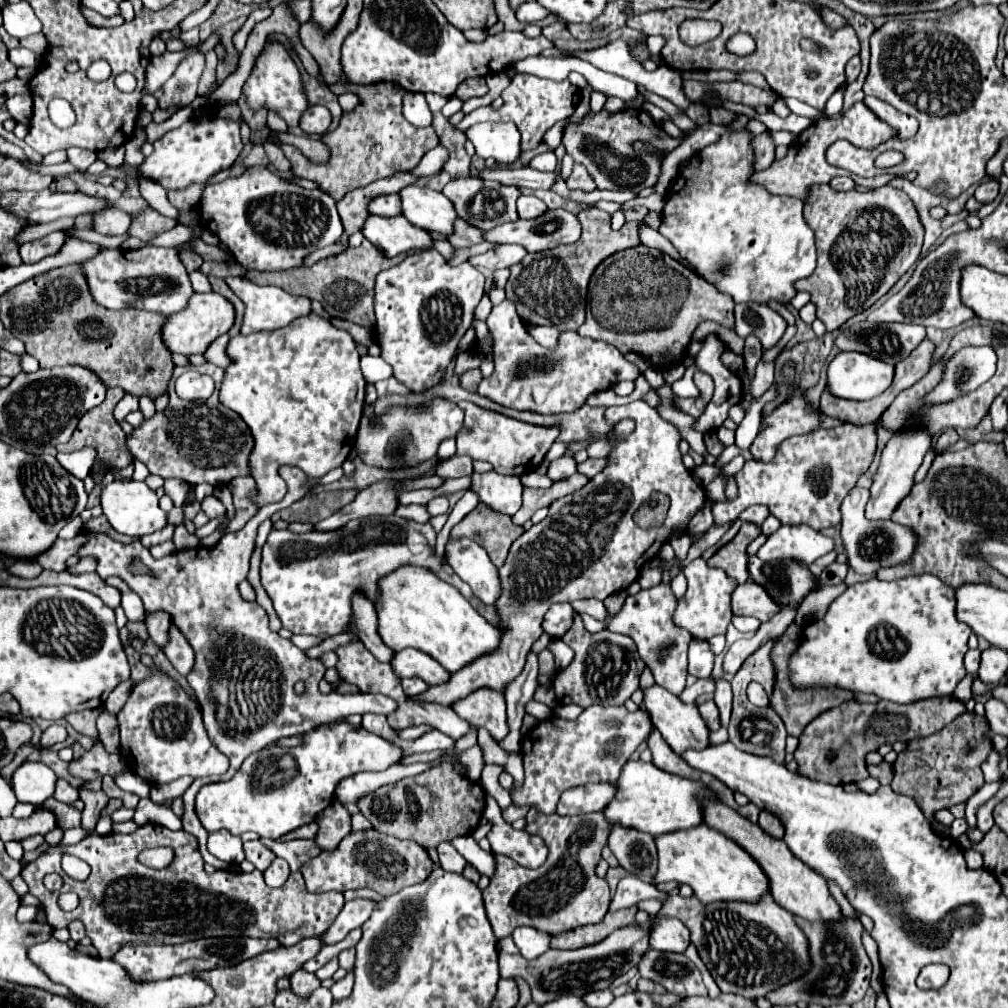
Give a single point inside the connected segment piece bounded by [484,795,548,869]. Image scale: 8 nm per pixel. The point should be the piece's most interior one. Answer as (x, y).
(529, 852)

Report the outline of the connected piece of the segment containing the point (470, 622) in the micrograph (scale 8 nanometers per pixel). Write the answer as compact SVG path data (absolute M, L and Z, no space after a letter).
M402 565L378 579L374 607L378 615L378 635L386 647L392 651L402 651L406 647L420 649L450 673L456 673L462 665L474 661L474 657L498 647L500 631L490 625L456 587L438 579L424 567Z

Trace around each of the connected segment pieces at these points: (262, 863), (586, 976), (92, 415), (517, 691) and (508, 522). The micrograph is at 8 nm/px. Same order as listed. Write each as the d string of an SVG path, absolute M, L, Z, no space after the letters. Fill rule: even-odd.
M248 841L244 843L244 851L246 851L246 859L258 869L258 871L266 871L268 865L274 861L274 853L264 847L260 841Z
M650 923L644 925L628 925L624 929L618 929L606 937L606 941L574 951L560 951L560 949L550 949L546 951L538 961L526 961L522 955L510 955L510 953L500 953L498 963L500 963L500 975L502 977L522 977L528 981L532 989L532 999L538 1005L544 1005L548 1001L554 1001L562 995L576 995L582 997L590 991L606 989L610 983L628 973L638 965L642 959L642 953L648 947L648 933ZM536 973L536 977L534 977Z
M114 387L114 389L108 389L106 391L106 399L102 401L102 405L90 409L90 413L86 413L86 417L82 417L82 421L78 423L78 429L74 431L74 435L70 437L70 441L66 445L60 445L58 451L76 451L76 449L82 449L82 447L94 447L98 451L98 461L100 459L106 459L112 463L114 469L120 469L120 467L128 467L132 463L132 457L130 457L130 451L126 449L126 435L122 431L122 427L116 423L112 411L116 407L116 403L124 397L124 391Z
M530 653L522 675L518 675L516 681L508 685L508 691L504 691L506 703L508 703L508 719L510 719L510 735L500 741L504 749L510 749L510 751L520 749L520 739L522 739L520 725L524 717L524 705L532 699L536 691L536 685L538 685L536 675L538 675L538 661L532 659L532 653Z
M478 505L470 511L458 525L452 527L450 537L470 537L478 541L490 555L492 563L502 565L506 561L506 553L510 545L524 533L522 527L512 523L512 517L502 513L494 513L484 505Z

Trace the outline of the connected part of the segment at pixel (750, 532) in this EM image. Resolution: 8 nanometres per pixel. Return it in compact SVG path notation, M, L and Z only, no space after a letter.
M744 523L742 529L740 529L740 533L728 545L724 545L712 559L708 559L708 565L726 571L726 575L732 577L738 583L746 583L746 579L750 577L750 573L748 573L748 553L746 553L746 547L760 533L762 531L760 531L758 525Z

